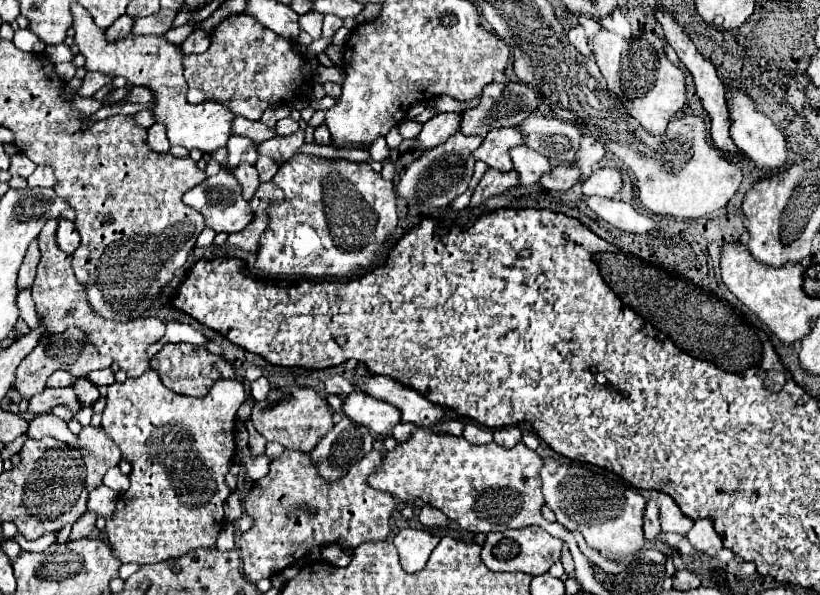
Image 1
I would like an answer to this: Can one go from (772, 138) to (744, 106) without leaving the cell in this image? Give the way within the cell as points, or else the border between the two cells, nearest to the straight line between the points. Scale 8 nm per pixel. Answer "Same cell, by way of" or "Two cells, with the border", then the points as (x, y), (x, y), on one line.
Same cell, by way of (754, 127)

